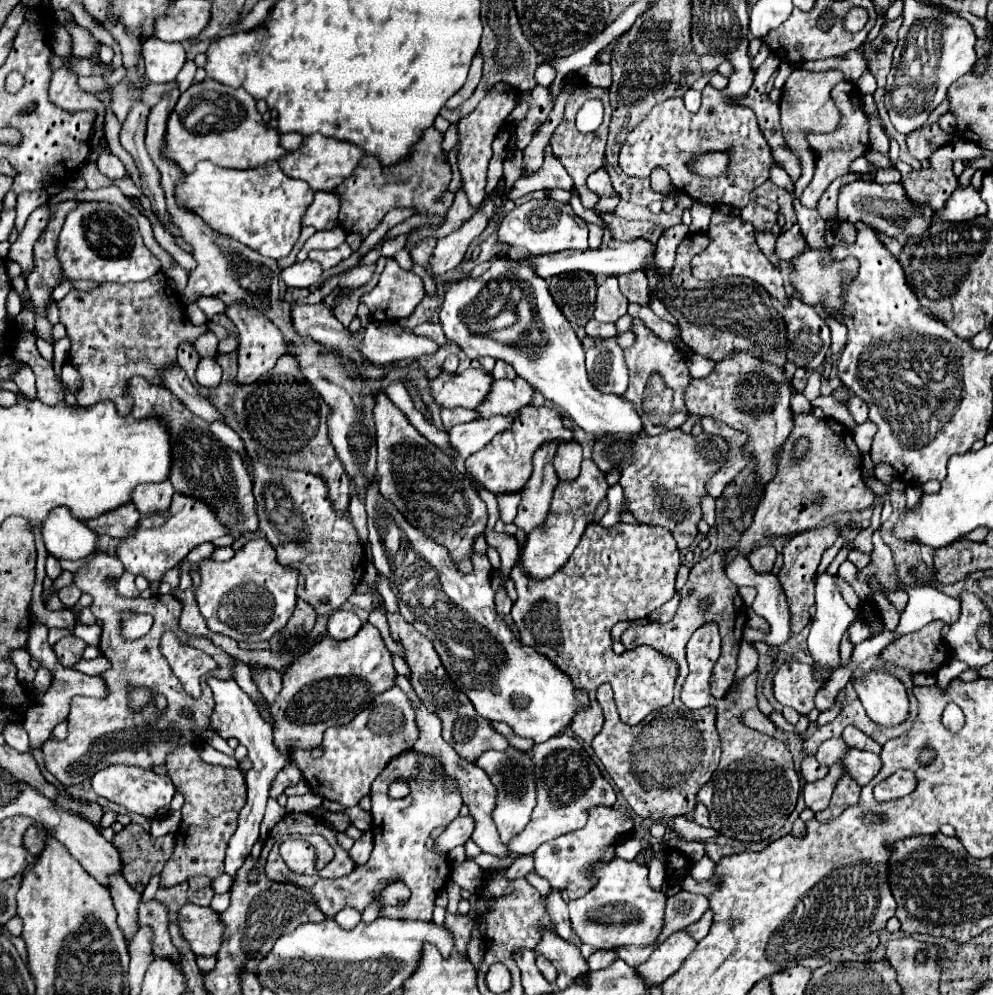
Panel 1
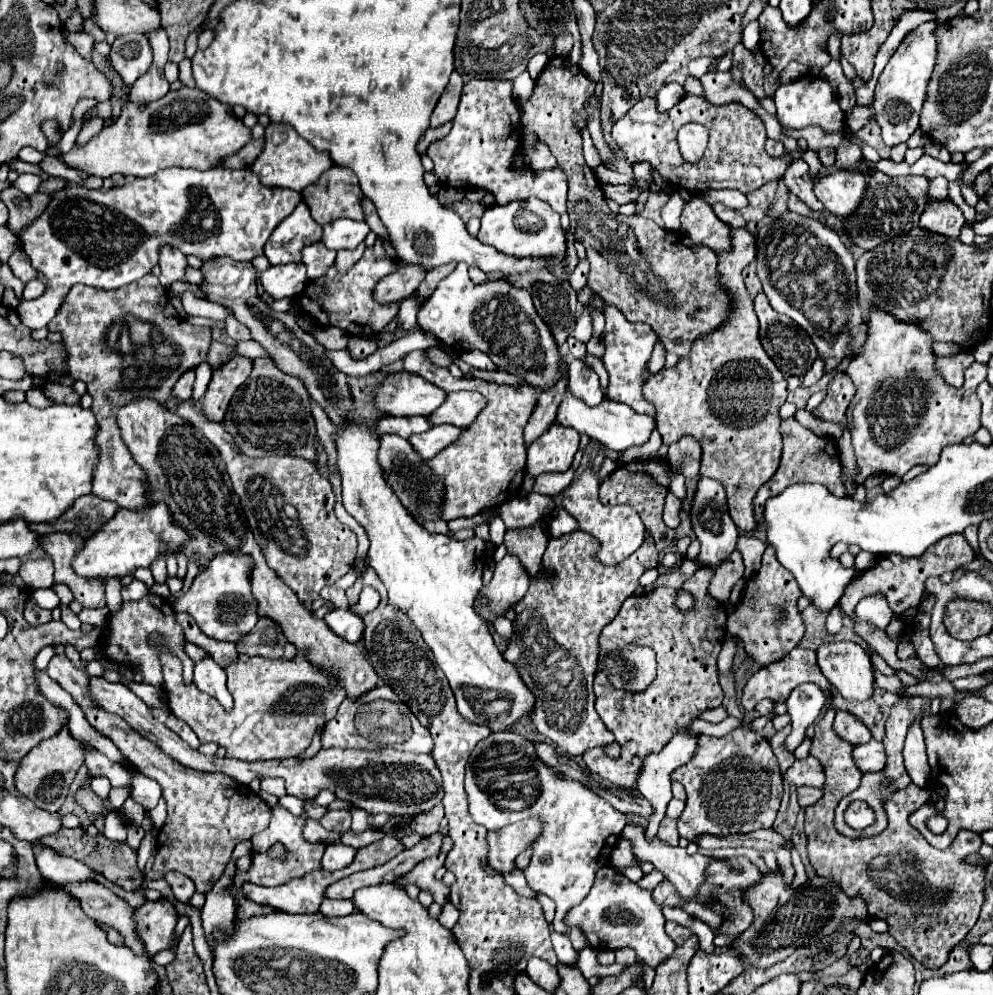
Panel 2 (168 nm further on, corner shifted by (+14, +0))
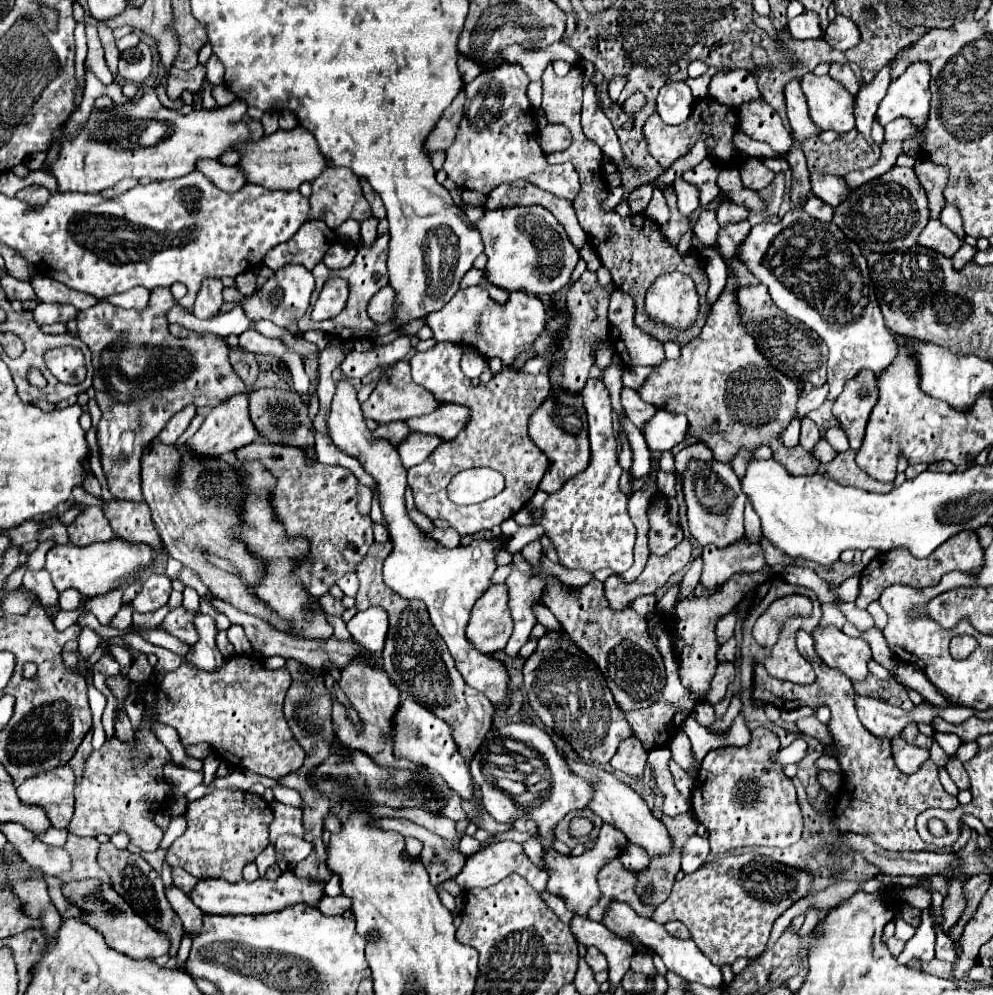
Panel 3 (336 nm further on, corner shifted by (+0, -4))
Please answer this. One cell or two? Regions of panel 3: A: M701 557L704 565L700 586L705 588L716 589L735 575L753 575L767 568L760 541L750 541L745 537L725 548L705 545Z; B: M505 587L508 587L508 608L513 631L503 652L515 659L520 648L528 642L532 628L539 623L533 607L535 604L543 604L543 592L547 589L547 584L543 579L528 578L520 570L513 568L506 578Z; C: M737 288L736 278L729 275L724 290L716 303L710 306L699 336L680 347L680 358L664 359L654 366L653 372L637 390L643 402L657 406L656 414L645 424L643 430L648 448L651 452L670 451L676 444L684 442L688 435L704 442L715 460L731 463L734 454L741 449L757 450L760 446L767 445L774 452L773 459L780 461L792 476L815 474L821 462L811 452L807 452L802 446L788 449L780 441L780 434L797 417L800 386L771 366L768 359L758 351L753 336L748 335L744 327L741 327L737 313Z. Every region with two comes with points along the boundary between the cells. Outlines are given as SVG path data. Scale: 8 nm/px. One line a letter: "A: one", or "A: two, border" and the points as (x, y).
A: one
B: one
C: two, border (657, 409), (682, 413), (688, 423), (687, 434)

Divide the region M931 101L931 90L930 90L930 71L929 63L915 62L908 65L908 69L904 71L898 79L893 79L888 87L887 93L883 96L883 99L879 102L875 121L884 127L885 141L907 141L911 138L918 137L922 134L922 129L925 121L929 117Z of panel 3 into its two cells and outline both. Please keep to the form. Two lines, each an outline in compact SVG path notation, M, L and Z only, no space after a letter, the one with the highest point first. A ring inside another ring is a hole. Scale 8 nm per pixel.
M929 63L909 64L898 79L891 81L887 93L879 102L875 121L885 127L895 118L908 117L920 135L929 117L930 101Z
M908 117L895 118L884 127L885 141L907 141L918 137L917 128Z

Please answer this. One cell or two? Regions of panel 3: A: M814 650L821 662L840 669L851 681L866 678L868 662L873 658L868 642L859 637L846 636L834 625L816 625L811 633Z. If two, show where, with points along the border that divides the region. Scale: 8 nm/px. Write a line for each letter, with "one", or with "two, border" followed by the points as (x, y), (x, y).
A: one

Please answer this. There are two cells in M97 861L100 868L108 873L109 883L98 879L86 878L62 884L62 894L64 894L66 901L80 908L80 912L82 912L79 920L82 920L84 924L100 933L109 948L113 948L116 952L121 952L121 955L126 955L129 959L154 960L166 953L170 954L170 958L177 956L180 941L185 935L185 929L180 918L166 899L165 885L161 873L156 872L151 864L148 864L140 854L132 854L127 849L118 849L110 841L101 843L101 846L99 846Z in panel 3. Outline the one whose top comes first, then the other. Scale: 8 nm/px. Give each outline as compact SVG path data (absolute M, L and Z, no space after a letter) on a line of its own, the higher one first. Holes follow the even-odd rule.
M110 841L101 843L101 846L99 846L97 861L100 868L108 873L112 887L124 898L125 902L127 902L151 928L166 935L170 943L167 953L170 954L170 958L177 956L180 941L185 935L185 929L180 918L176 915L176 912L174 912L174 909L166 899L165 885L161 873L156 872L151 864L148 864L140 854L132 854L127 849L118 849Z
M92 878L67 882L62 884L62 894L68 903L80 908L82 915L79 916L79 920L100 933L105 944L116 952L121 952L121 955L133 960L154 960L168 953L170 943L166 935L145 923L144 919L116 892L112 883Z

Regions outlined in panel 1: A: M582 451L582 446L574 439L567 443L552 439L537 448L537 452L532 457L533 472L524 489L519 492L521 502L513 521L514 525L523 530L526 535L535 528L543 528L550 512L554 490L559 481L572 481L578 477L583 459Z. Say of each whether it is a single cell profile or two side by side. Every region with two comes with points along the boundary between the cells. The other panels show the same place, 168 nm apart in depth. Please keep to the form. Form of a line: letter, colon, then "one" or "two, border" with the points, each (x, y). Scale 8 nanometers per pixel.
A: two, border (559, 442), (552, 460), (553, 469), (559, 480)

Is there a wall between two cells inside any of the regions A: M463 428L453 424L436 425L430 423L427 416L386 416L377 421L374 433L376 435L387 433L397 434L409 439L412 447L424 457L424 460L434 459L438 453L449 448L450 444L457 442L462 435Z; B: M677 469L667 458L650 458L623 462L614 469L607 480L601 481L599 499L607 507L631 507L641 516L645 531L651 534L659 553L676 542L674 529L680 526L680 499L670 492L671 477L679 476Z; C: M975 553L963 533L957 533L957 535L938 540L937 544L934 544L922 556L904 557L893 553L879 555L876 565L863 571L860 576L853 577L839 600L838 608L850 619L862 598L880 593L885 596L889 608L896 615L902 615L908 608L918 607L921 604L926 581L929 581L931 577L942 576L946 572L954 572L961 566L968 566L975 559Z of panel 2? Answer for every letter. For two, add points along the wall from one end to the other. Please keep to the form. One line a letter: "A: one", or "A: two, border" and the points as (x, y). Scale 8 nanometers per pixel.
A: two, border (432, 424), (427, 430), (416, 432), (409, 439)
B: two, border (669, 491), (664, 501), (662, 518), (673, 529)
C: one

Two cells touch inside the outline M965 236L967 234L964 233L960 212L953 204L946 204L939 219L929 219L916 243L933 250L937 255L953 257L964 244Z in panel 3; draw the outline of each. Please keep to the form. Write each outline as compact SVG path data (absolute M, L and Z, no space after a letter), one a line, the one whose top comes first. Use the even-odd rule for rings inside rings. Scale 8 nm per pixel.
M946 204L939 217L940 223L948 228L957 239L964 239L967 234L964 233L963 221L960 212L957 211L953 204Z
M929 219L916 239L918 246L926 247L944 257L953 257L964 242L964 239L957 239L957 236L944 227L939 219Z

